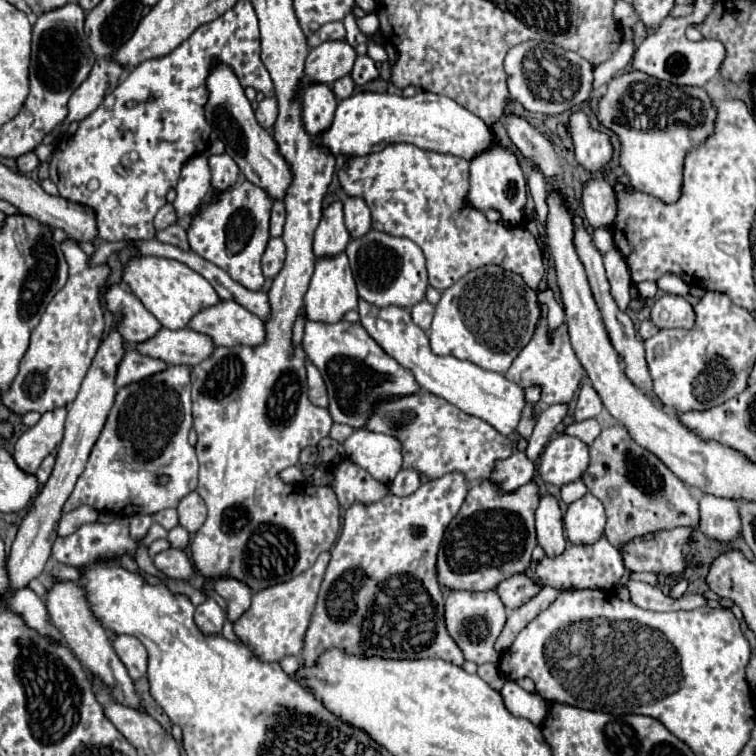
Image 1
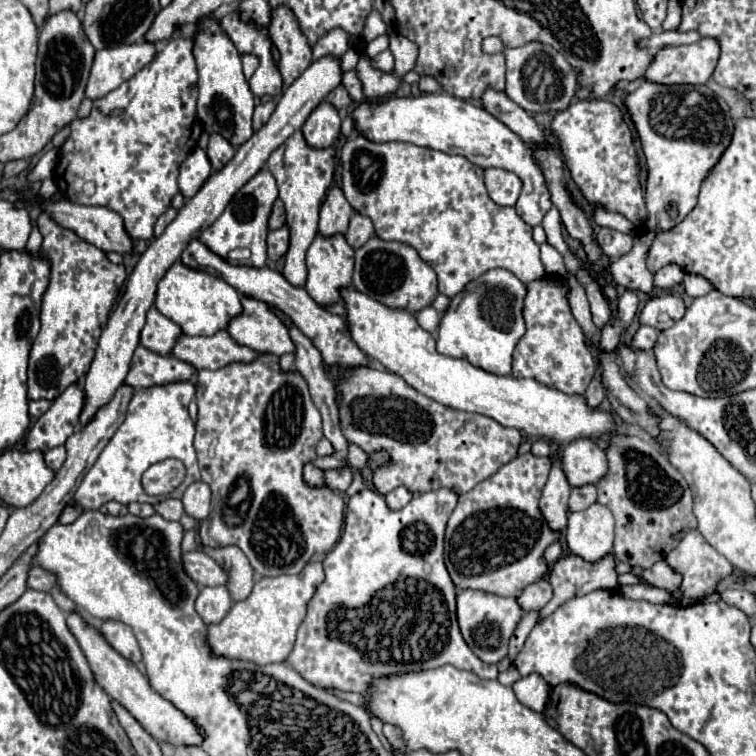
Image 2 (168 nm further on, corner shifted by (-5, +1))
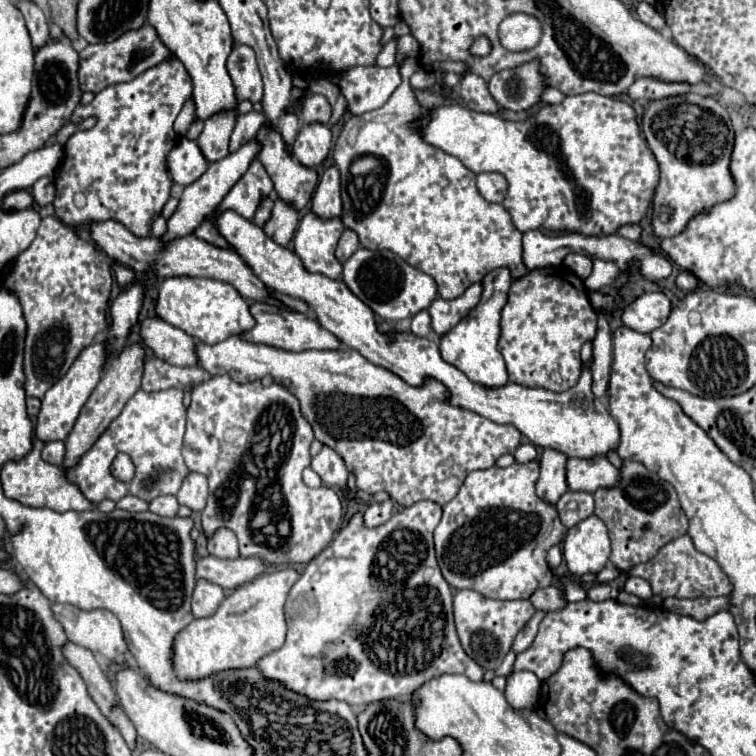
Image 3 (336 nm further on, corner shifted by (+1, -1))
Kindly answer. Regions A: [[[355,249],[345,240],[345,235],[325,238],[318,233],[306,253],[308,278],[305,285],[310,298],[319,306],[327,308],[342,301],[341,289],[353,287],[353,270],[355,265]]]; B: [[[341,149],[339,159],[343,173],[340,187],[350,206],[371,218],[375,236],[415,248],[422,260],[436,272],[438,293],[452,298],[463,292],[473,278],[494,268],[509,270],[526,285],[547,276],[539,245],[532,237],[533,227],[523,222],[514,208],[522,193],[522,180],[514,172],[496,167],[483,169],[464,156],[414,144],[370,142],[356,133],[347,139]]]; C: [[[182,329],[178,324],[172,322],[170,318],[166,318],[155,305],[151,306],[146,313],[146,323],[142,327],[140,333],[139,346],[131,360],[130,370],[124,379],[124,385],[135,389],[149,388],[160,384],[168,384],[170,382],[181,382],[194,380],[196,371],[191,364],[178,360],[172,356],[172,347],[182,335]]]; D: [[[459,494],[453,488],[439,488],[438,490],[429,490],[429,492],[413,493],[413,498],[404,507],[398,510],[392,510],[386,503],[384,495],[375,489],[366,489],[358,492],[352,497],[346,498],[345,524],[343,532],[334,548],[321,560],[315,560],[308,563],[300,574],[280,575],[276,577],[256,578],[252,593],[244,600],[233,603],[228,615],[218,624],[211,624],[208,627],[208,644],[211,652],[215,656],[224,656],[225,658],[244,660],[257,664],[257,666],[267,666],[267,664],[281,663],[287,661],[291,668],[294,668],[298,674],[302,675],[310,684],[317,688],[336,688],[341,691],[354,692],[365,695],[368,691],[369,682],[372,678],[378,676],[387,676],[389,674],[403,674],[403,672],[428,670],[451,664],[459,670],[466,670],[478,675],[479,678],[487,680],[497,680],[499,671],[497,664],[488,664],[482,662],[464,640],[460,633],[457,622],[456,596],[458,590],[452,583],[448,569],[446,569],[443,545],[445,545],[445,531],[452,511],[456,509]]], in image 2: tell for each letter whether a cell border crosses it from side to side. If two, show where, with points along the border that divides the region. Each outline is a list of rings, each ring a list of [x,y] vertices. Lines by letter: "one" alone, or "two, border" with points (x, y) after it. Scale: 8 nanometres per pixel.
A: one
B: two, border (485, 169), (482, 181), (487, 195), (498, 205), (513, 207)
C: two, border (139, 345), (143, 345), (158, 353), (171, 353)
D: two, border (321, 560), (324, 577), (307, 603), (306, 613), (297, 628), (287, 660)

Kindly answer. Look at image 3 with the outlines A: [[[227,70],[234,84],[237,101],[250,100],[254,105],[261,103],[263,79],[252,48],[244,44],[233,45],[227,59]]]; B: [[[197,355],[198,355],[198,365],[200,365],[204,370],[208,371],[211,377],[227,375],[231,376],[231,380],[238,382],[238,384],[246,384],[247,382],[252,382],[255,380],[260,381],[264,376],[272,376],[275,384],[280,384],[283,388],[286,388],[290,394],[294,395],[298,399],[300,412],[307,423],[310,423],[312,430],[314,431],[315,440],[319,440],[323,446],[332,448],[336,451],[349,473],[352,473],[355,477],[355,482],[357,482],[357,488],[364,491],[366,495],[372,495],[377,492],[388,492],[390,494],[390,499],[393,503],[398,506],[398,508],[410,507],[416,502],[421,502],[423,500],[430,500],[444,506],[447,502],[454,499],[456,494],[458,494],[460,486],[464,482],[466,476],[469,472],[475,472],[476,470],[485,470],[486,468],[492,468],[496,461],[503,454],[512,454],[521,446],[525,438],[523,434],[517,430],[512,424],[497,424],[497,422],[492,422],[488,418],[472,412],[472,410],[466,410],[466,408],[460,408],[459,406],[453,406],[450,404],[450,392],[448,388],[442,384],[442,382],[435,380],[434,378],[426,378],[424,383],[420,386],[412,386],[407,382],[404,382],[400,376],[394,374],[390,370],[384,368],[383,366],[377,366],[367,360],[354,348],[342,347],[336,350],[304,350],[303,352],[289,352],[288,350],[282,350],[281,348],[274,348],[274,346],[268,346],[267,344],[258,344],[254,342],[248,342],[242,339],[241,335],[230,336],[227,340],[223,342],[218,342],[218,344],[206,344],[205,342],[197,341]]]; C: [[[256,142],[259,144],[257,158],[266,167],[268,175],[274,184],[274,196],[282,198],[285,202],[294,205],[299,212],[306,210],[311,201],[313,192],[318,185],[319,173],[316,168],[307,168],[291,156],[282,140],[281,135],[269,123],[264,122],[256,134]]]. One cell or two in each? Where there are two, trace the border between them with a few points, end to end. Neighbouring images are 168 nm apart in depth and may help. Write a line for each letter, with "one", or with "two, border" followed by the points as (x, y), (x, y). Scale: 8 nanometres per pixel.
A: one
B: one
C: one

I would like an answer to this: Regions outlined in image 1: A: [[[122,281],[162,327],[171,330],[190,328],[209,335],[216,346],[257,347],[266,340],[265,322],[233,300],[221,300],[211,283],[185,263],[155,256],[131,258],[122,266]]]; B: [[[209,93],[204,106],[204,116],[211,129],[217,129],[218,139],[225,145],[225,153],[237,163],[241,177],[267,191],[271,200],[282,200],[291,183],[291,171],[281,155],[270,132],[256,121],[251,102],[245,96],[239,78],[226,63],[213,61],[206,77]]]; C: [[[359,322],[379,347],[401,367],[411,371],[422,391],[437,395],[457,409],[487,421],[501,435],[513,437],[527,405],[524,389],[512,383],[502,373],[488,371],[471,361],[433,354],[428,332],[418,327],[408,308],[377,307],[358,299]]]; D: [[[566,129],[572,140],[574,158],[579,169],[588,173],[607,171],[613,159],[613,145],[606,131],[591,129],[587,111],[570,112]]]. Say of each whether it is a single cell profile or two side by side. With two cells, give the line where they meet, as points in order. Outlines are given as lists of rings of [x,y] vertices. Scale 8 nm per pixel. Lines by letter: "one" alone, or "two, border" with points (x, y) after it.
A: two, border (222, 300), (203, 308), (188, 323), (188, 327)
B: one
C: one
D: one

